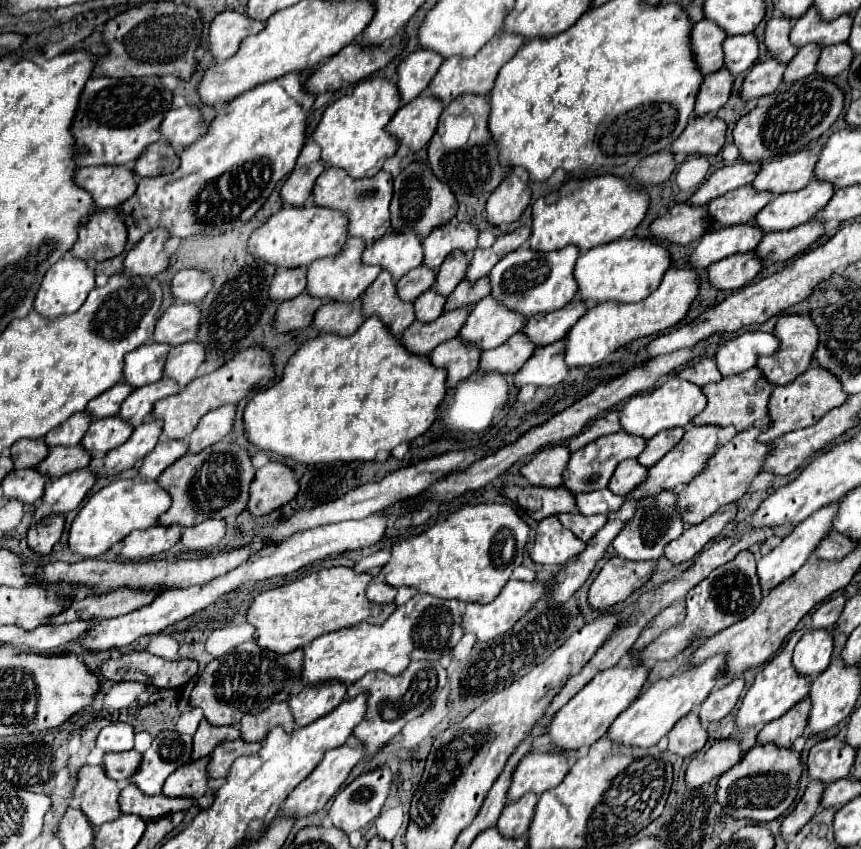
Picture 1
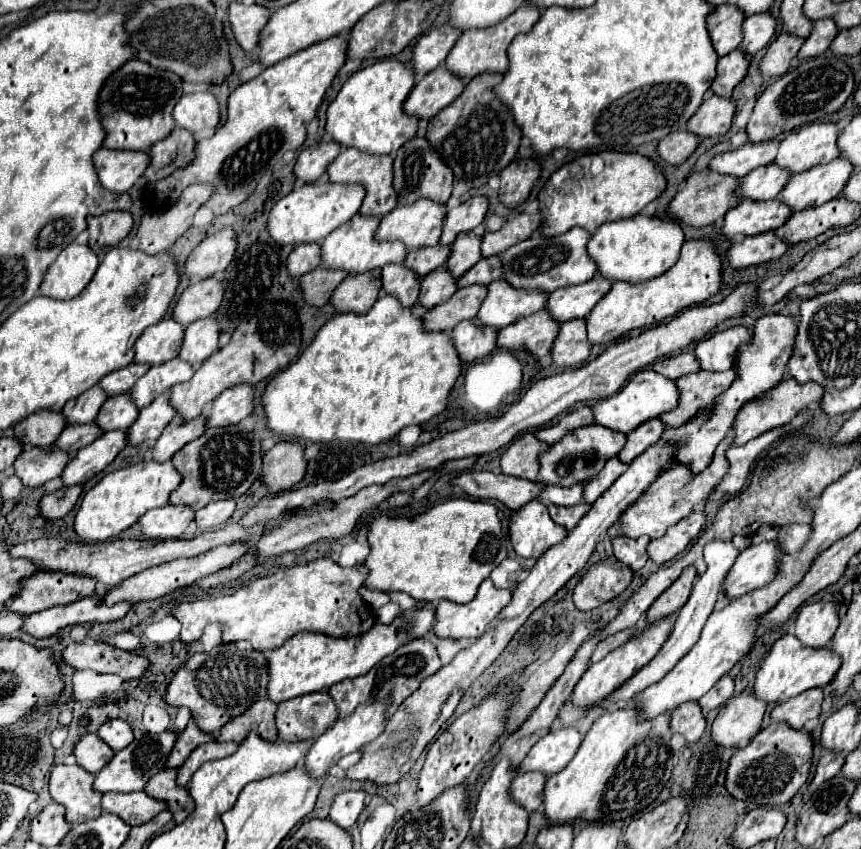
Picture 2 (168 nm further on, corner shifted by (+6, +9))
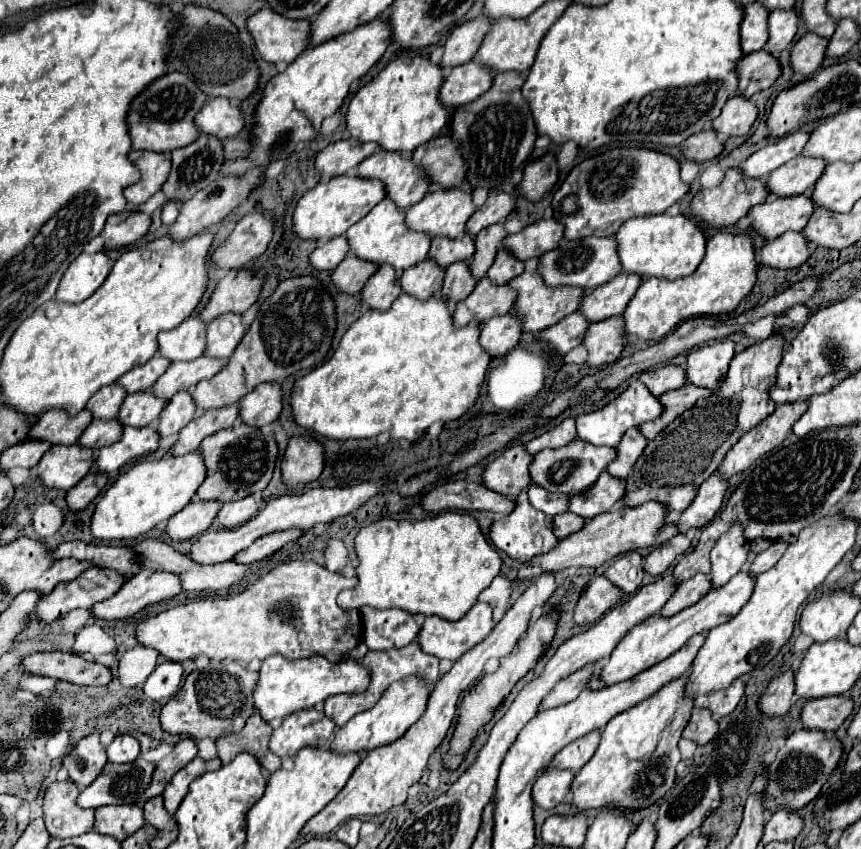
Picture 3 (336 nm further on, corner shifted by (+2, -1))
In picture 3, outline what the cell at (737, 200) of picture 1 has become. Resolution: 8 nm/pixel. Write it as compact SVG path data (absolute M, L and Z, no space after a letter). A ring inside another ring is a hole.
M798 155L796 159L772 171L766 185L778 197L798 195L806 189L812 189L812 183L816 183L816 179L824 173L824 167L824 159L806 159Z

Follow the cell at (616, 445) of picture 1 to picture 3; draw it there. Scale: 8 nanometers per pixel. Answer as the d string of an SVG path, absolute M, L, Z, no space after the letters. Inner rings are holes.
M574 439L572 443L568 443L560 449L544 449L540 453L536 453L532 467L530 467L530 475L532 475L532 481L536 485L544 487L546 491L578 495L578 493L584 493L588 487L592 487L592 483L596 483L600 473L608 467L608 463L614 457L616 457L614 447L596 447L596 445L584 443L580 439Z

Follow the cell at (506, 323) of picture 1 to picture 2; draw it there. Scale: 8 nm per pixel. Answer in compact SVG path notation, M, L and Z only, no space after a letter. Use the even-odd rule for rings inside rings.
M494 281L488 285L488 295L478 309L478 321L496 331L510 323L540 311L546 303L546 293L512 289L506 281Z

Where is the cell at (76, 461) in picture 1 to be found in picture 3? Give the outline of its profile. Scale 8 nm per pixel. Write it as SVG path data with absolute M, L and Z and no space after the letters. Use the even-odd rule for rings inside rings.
M94 419L90 423L90 427L82 433L82 437L80 437L78 443L84 445L84 447L100 449L100 447L106 447L106 445L116 443L116 439L120 439L120 435L122 435L122 429L124 427L120 427L120 421L118 419L112 419L112 421Z

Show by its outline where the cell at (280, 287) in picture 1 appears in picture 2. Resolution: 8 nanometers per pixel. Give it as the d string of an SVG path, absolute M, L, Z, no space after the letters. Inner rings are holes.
M318 243L294 247L294 251L288 255L288 261L286 261L288 275L294 279L302 277L304 273L310 273L318 265L320 265L320 245Z

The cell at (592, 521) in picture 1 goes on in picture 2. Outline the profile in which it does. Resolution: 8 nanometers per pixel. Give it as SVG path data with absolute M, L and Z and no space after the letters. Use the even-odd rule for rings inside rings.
M578 503L578 505L574 505L574 507L548 505L548 509L550 509L550 517L552 517L556 523L564 525L568 531L572 531L572 529L578 525L578 521L584 517L584 513L588 513L590 507L592 507L590 503Z

